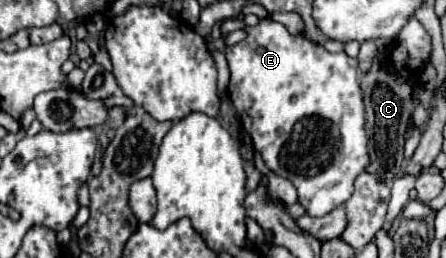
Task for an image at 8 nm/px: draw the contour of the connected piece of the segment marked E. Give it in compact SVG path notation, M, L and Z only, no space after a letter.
M263 18L257 26L247 28L247 38L225 48L231 68L229 98L237 110L243 130L251 136L255 150L277 176L291 180L299 192L299 202L309 216L325 216L345 204L353 194L355 178L371 164L367 152L365 104L357 78L357 58L345 52L329 52L303 34L291 36L283 24Z

